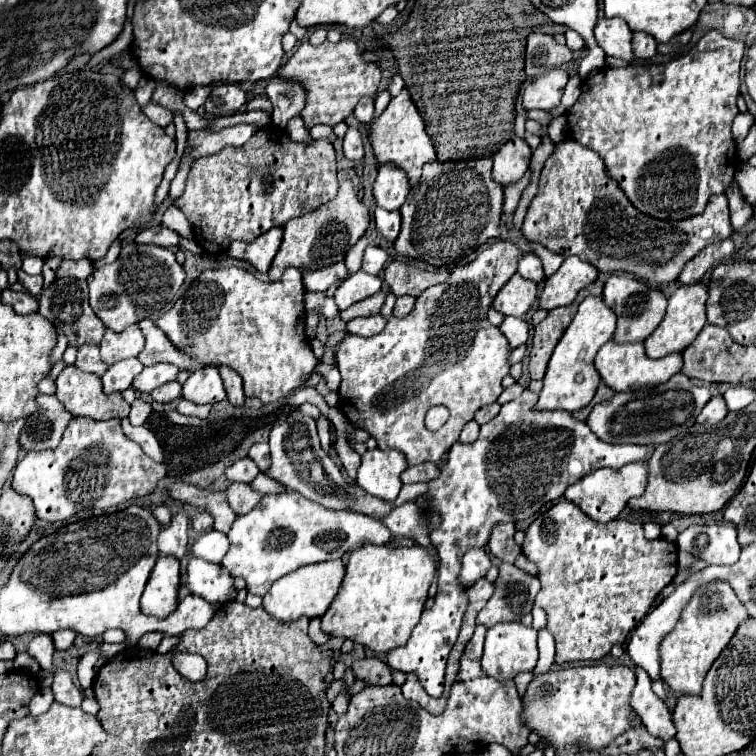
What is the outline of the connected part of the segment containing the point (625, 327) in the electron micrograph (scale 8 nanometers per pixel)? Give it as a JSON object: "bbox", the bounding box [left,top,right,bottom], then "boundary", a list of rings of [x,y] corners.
{"bbox":[603,274,667,344],"boundary":[[[611,274],[607,278],[603,288],[603,302],[617,314],[617,330],[613,336],[617,344],[643,342],[659,326],[667,308],[667,298],[663,296],[663,292],[649,288],[645,282],[639,282],[625,274]]]}

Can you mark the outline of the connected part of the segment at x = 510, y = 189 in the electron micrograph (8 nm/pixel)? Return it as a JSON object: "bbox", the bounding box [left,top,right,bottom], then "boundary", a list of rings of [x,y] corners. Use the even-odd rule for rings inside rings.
{"bbox":[503,170,531,212],"boundary":[[[527,170],[527,172],[523,174],[523,178],[519,178],[517,182],[511,182],[511,184],[505,186],[505,206],[503,206],[505,212],[515,212],[517,202],[519,202],[519,198],[521,198],[521,192],[529,186],[529,180],[531,180],[531,174],[529,174],[529,170]]]}

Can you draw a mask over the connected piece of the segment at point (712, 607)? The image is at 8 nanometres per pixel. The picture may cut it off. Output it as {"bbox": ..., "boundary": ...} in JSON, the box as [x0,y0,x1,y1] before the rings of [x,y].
{"bbox":[659,582,749,694],"boundary":[[[709,582],[701,586],[683,608],[675,628],[661,640],[659,660],[663,682],[667,682],[675,692],[699,694],[707,670],[745,620],[749,620],[749,614],[729,584]]]}

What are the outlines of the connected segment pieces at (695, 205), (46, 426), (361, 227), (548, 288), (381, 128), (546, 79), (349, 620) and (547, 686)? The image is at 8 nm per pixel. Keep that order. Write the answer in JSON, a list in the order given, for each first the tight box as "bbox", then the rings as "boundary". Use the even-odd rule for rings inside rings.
[{"bbox":[567,30,743,220],"boundary":[[[709,30],[691,53],[667,64],[603,68],[583,82],[579,100],[567,112],[569,132],[579,144],[589,146],[603,158],[609,176],[619,182],[637,210],[661,220],[681,220],[701,214],[709,196],[723,194],[737,170],[731,124],[739,114],[737,96],[743,52],[743,40]]]},{"bbox":[19,394,73,450],"boundary":[[[47,394],[37,396],[37,412],[29,416],[27,426],[21,430],[19,444],[23,450],[55,448],[73,416],[65,406]]]},{"bbox":[267,180,369,280],"boundary":[[[343,180],[339,186],[339,194],[329,200],[327,204],[319,206],[317,210],[293,218],[283,226],[283,242],[279,246],[279,252],[271,264],[271,270],[267,272],[269,280],[281,278],[283,270],[289,266],[295,268],[321,268],[333,262],[339,262],[345,258],[347,250],[365,234],[369,226],[369,210],[359,200],[359,196],[353,190],[353,184],[349,180]]]},{"bbox":[539,256,597,310],"boundary":[[[567,256],[561,268],[545,280],[545,288],[539,296],[539,308],[553,310],[571,304],[581,288],[589,286],[597,278],[597,268],[583,262],[577,256]]]},{"bbox":[369,88,437,186],"boundary":[[[405,88],[395,98],[391,98],[385,112],[371,126],[371,136],[369,138],[371,138],[371,144],[373,144],[373,150],[375,150],[375,160],[379,164],[393,162],[399,168],[403,168],[407,172],[407,176],[409,176],[411,186],[415,186],[415,182],[421,178],[423,164],[437,158],[435,146],[431,142],[431,136],[425,130],[425,122],[423,122],[417,106],[413,104],[413,100],[411,100],[411,96],[409,96],[409,92]]]},{"bbox":[523,68,569,110],"boundary":[[[553,68],[543,76],[531,80],[531,84],[523,92],[525,110],[551,110],[561,102],[563,88],[569,80],[569,74],[563,68]]]},{"bbox":[321,542,435,654],"boundary":[[[367,542],[361,548],[351,550],[341,590],[337,592],[333,606],[329,606],[329,610],[321,616],[321,628],[331,636],[345,636],[381,654],[397,646],[403,646],[421,618],[423,604],[427,600],[427,590],[433,578],[435,578],[435,556],[429,552],[429,548],[415,542],[409,546],[393,544],[393,542],[385,542],[385,544]]]},{"bbox":[521,662,635,752],"boundary":[[[619,662],[549,670],[535,676],[527,686],[527,692],[521,698],[521,718],[529,730],[537,732],[539,738],[557,752],[569,746],[601,752],[631,728],[629,714],[635,714],[629,704],[633,686],[635,674]]]}]

